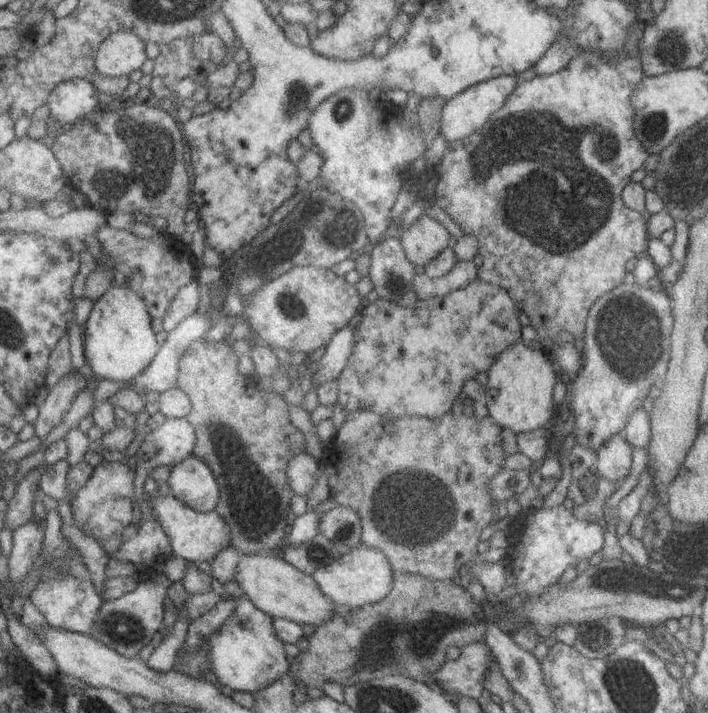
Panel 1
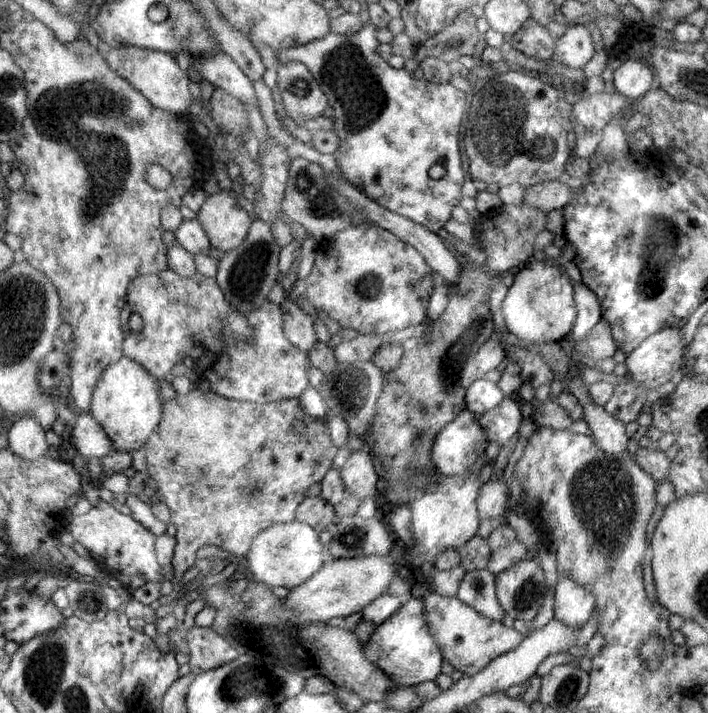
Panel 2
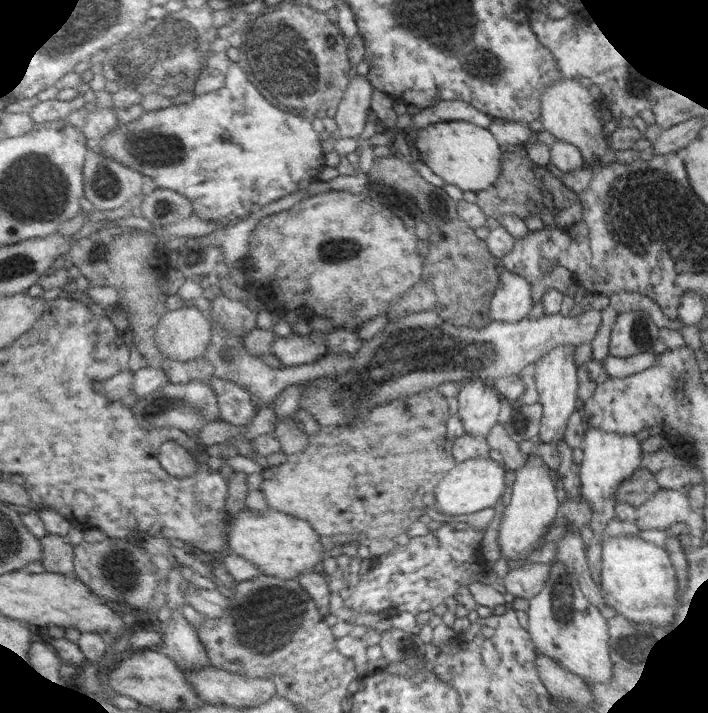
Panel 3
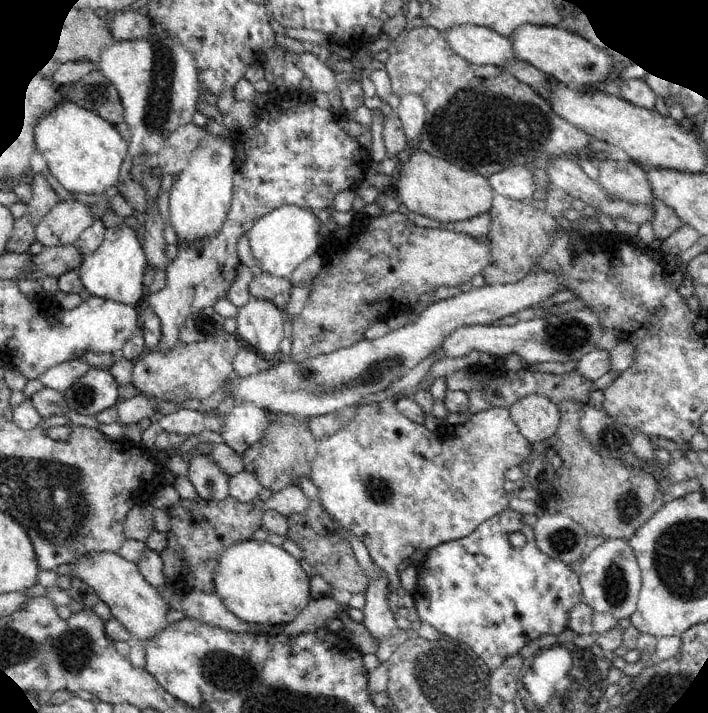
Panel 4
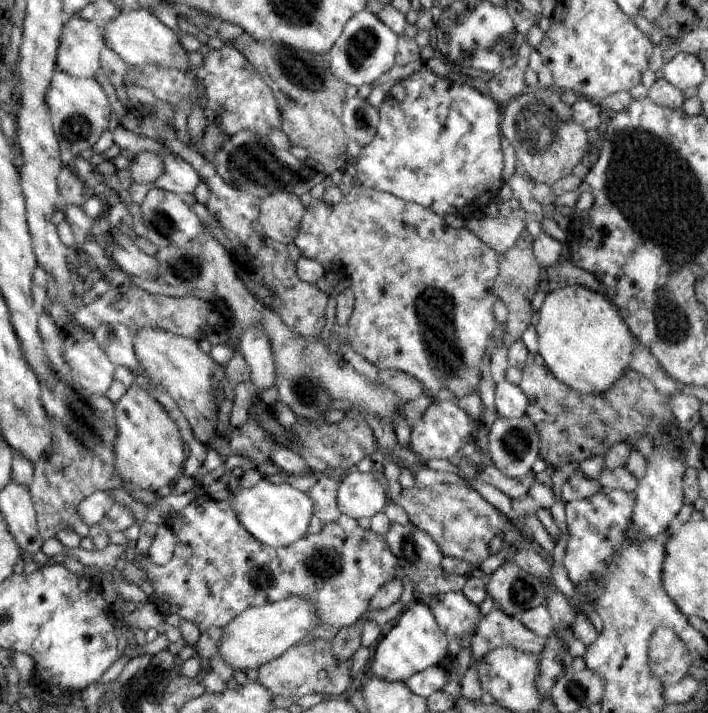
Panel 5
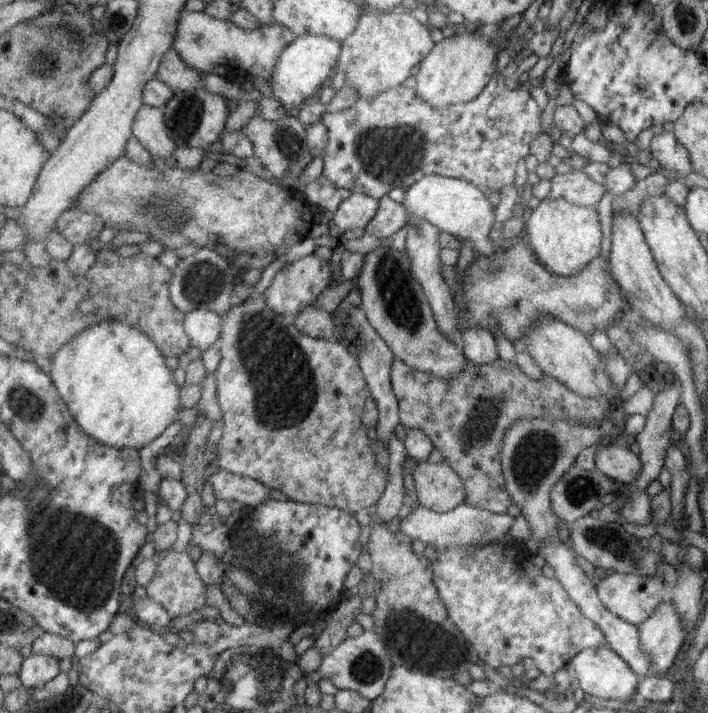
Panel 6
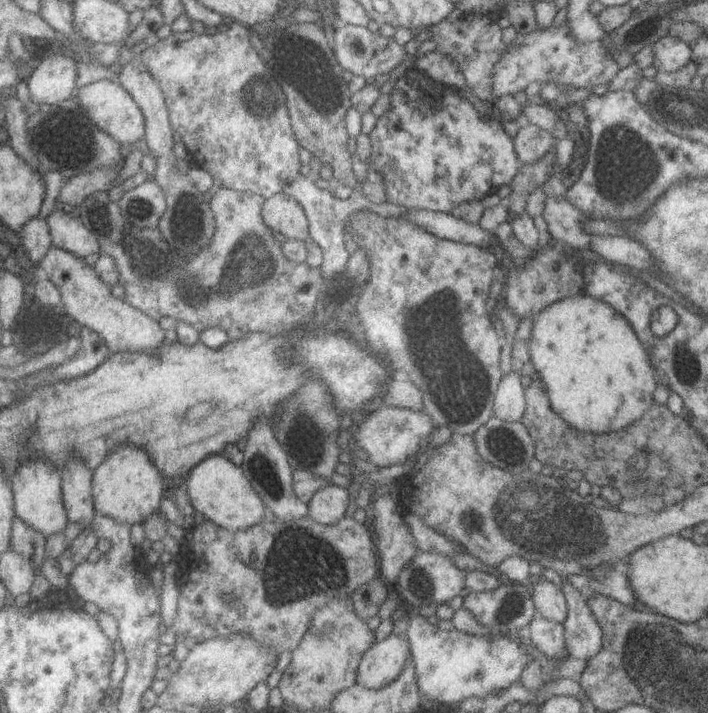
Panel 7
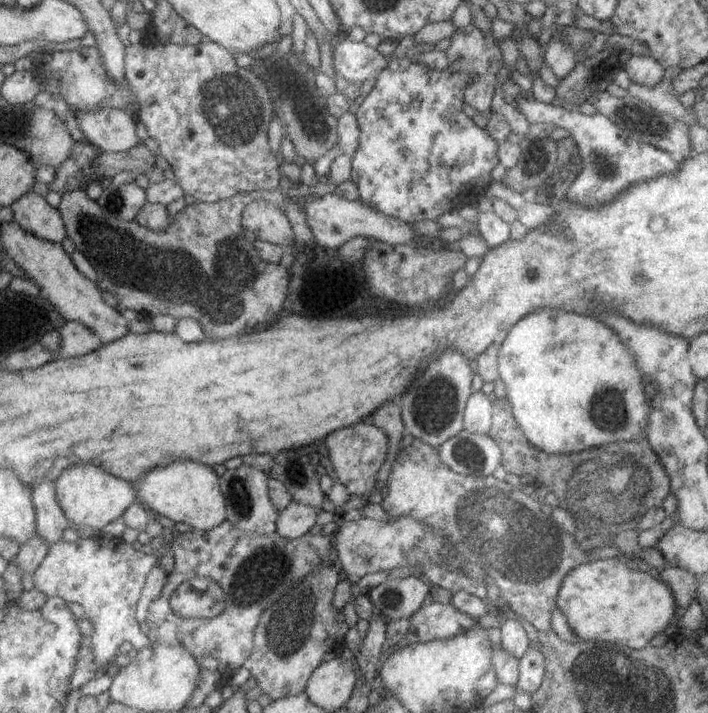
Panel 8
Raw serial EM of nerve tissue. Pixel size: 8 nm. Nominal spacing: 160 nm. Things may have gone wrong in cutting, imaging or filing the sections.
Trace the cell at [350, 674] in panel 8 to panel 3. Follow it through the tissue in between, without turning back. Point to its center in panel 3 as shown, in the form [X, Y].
[608, 460]

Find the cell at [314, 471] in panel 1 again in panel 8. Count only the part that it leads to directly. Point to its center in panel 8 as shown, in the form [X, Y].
[297, 520]

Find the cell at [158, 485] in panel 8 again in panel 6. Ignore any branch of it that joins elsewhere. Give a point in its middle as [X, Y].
[451, 205]

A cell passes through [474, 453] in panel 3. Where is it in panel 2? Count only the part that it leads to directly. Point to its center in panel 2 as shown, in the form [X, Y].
[314, 511]

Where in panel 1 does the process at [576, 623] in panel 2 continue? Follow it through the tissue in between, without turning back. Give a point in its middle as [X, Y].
[70, 604]

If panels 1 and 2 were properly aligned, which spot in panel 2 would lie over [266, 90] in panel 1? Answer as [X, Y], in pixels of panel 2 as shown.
[379, 66]

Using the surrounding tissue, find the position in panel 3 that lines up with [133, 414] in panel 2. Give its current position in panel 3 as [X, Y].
[270, 522]

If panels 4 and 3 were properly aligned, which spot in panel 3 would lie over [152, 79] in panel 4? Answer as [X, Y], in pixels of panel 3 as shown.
[572, 651]

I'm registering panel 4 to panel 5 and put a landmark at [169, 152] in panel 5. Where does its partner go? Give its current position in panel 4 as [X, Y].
[649, 365]

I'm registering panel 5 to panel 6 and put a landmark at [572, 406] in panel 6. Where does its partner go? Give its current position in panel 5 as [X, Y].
[147, 299]

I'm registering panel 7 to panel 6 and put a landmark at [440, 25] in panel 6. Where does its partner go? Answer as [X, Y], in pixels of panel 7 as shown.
[262, 699]

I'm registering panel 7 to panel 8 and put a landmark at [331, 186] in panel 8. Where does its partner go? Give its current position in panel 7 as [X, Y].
[351, 182]

